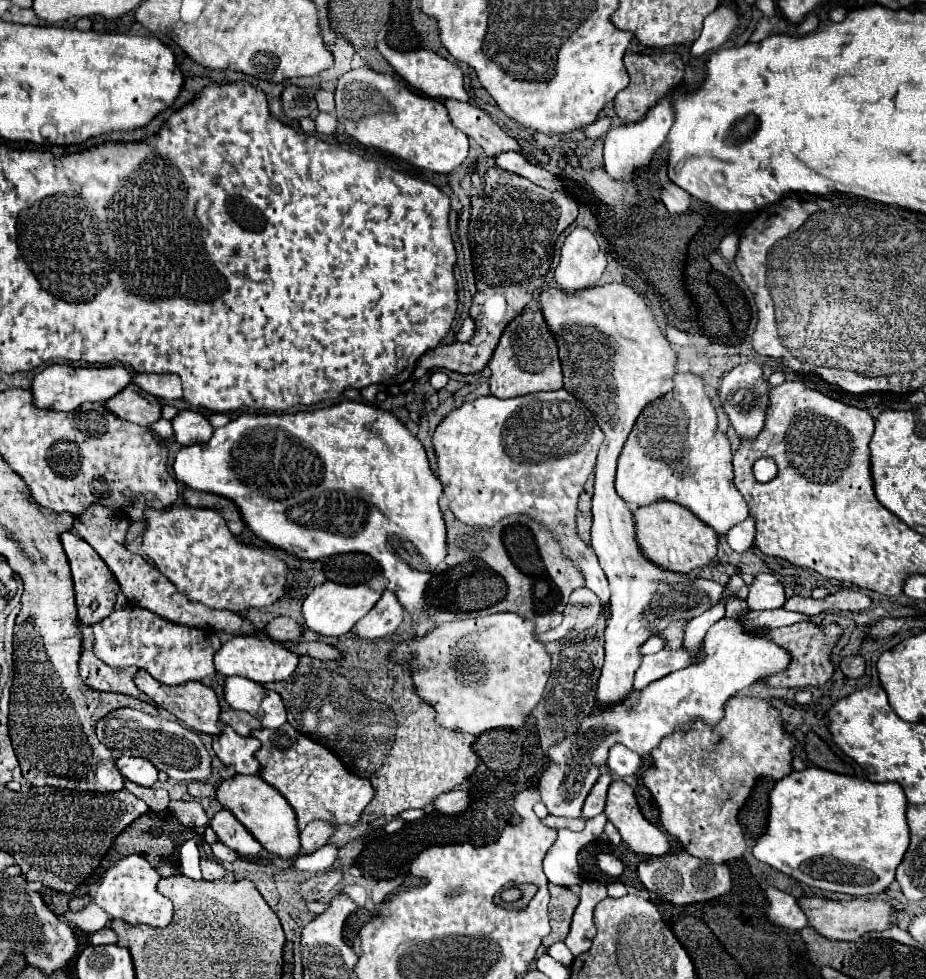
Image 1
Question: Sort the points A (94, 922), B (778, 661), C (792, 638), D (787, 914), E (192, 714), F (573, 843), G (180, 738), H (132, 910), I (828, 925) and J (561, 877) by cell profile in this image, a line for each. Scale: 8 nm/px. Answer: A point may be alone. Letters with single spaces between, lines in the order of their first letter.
A
B
C
D
E
F J
G
H
I

